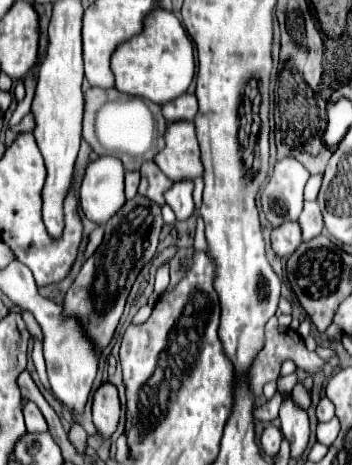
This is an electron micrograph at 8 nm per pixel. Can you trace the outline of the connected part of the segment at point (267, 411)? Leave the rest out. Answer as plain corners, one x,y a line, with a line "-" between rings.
277,393
273,399
271,399
271,401
267,401
265,405
255,407
253,417
255,417
257,421
273,421
273,419
277,419
277,411
279,411
281,402
282,395

